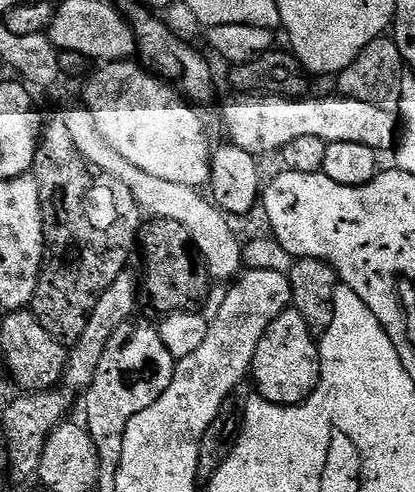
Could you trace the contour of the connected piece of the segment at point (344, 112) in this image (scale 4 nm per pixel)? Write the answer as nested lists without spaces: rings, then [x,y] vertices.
[[[250,95],[245,99],[238,99],[242,101],[226,109],[229,140],[255,155],[277,154],[278,150],[284,147],[284,143],[292,143],[292,139],[300,139],[304,135],[312,135],[312,139],[320,139],[327,143],[364,143],[364,147],[372,147],[376,151],[383,151],[382,149],[388,148],[390,144],[395,144],[396,117],[389,108],[365,105],[341,95],[306,96],[291,99],[286,95]]]

